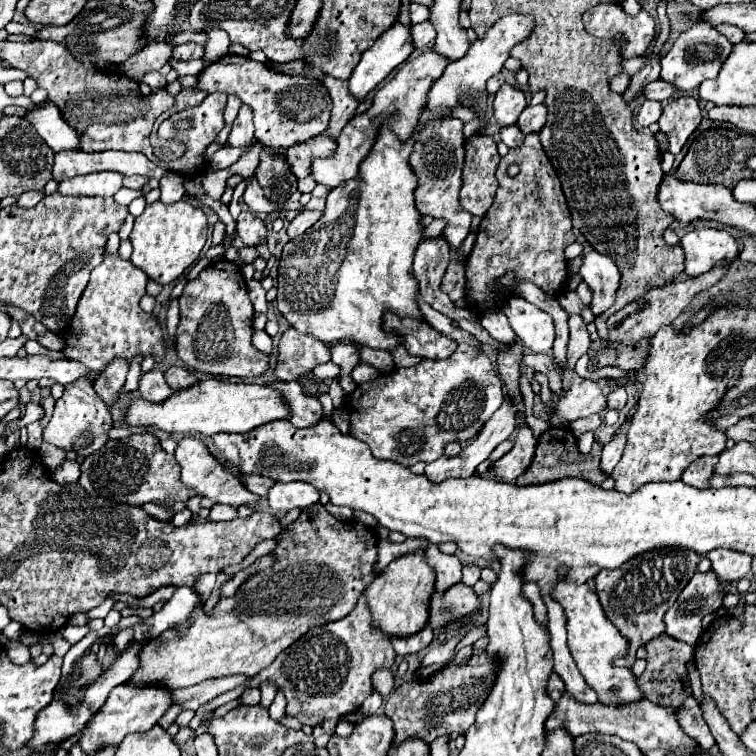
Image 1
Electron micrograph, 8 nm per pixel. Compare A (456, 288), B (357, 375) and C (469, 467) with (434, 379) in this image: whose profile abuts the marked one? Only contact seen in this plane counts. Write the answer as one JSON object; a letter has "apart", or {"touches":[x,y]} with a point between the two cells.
{"A":"apart","B":{"touches":[372,379]},"C":{"touches":[488,419]}}

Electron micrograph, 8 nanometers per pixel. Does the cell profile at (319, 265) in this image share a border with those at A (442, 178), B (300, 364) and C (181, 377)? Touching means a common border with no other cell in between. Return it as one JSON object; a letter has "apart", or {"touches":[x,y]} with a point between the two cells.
{"A":{"touches":[413,174]},"B":{"touches":[309,333]},"C":"apart"}

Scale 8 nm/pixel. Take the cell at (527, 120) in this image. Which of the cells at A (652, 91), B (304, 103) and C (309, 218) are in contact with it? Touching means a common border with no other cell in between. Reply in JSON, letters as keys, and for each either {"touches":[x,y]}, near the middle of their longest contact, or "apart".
{"A":"apart","B":"apart","C":"apart"}

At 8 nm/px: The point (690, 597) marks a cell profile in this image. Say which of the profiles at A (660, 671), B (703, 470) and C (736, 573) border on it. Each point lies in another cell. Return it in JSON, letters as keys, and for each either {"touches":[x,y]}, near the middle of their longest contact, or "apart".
{"A":{"touches":[678,639]},"B":"apart","C":{"touches":[718,577]}}

